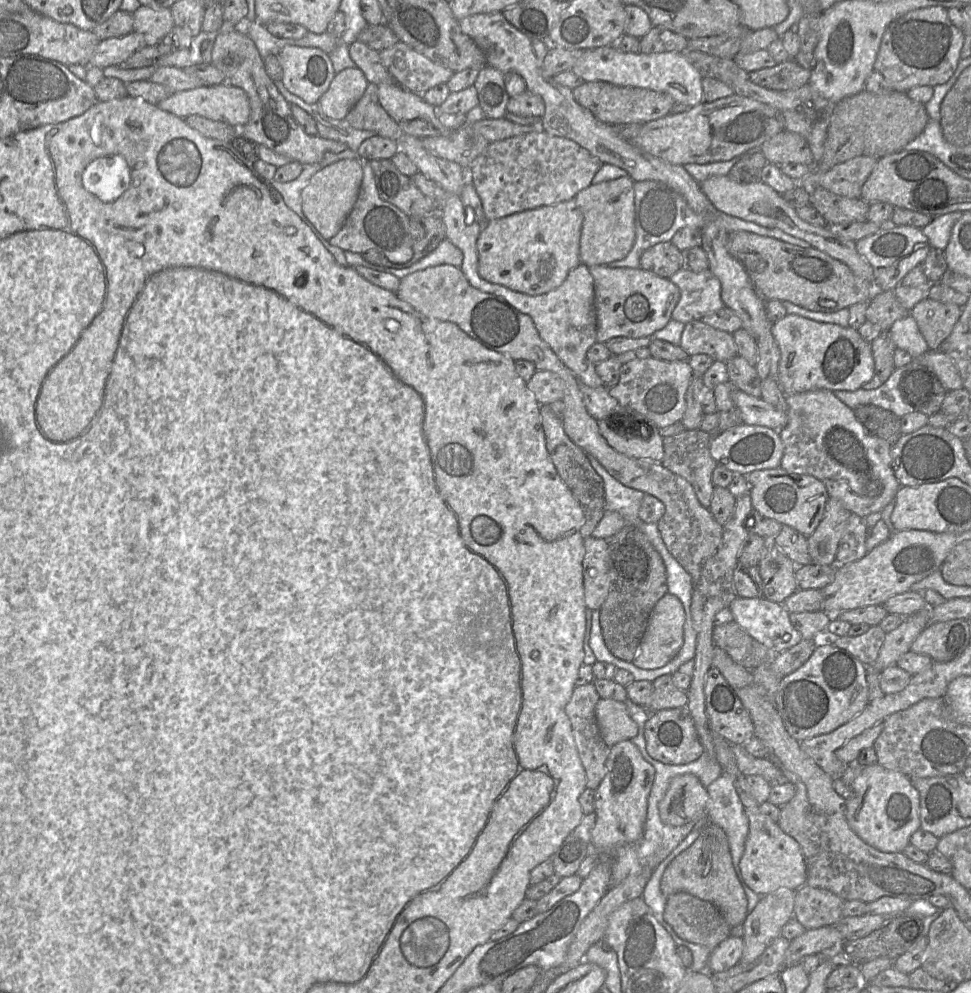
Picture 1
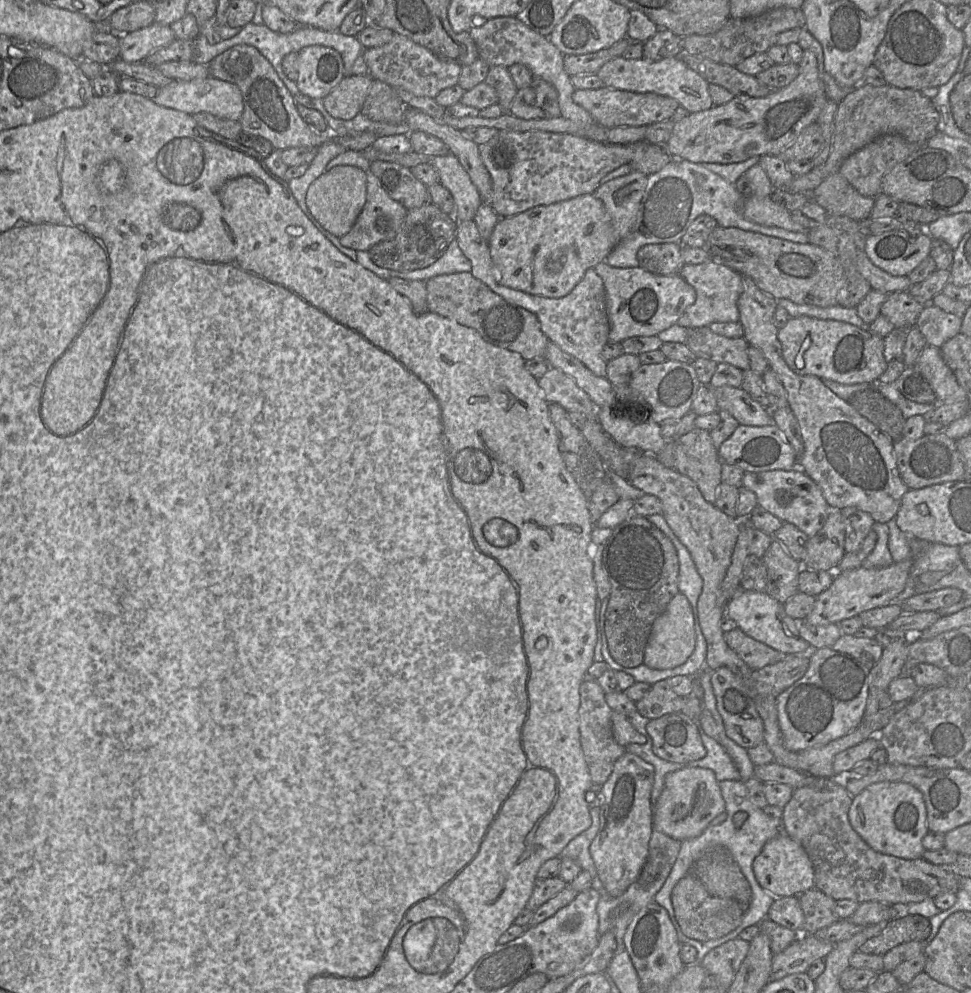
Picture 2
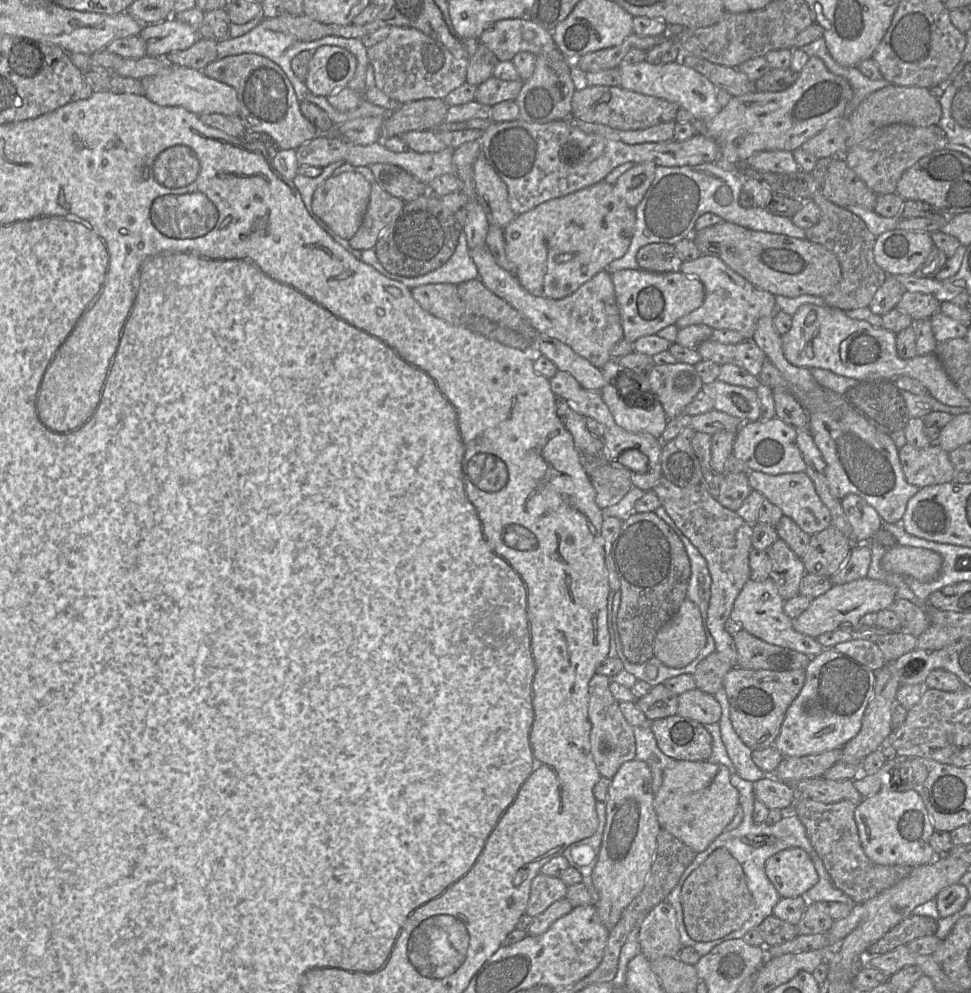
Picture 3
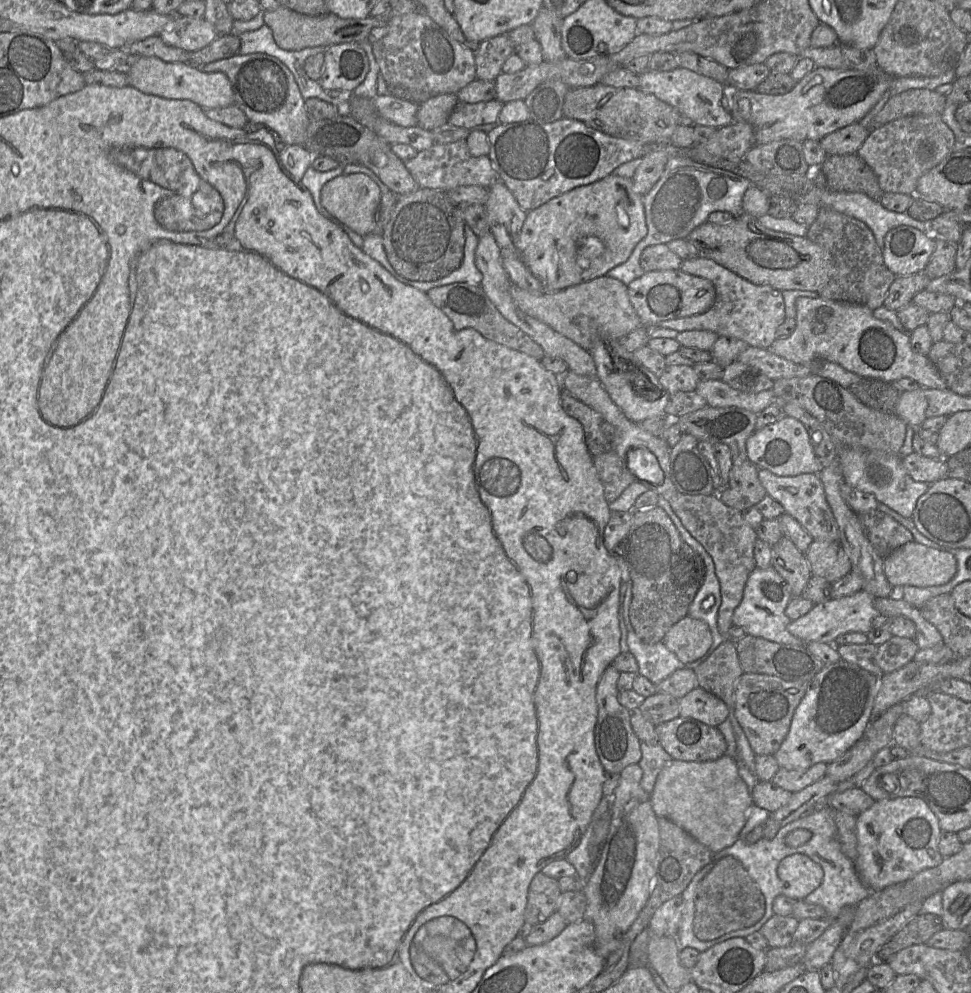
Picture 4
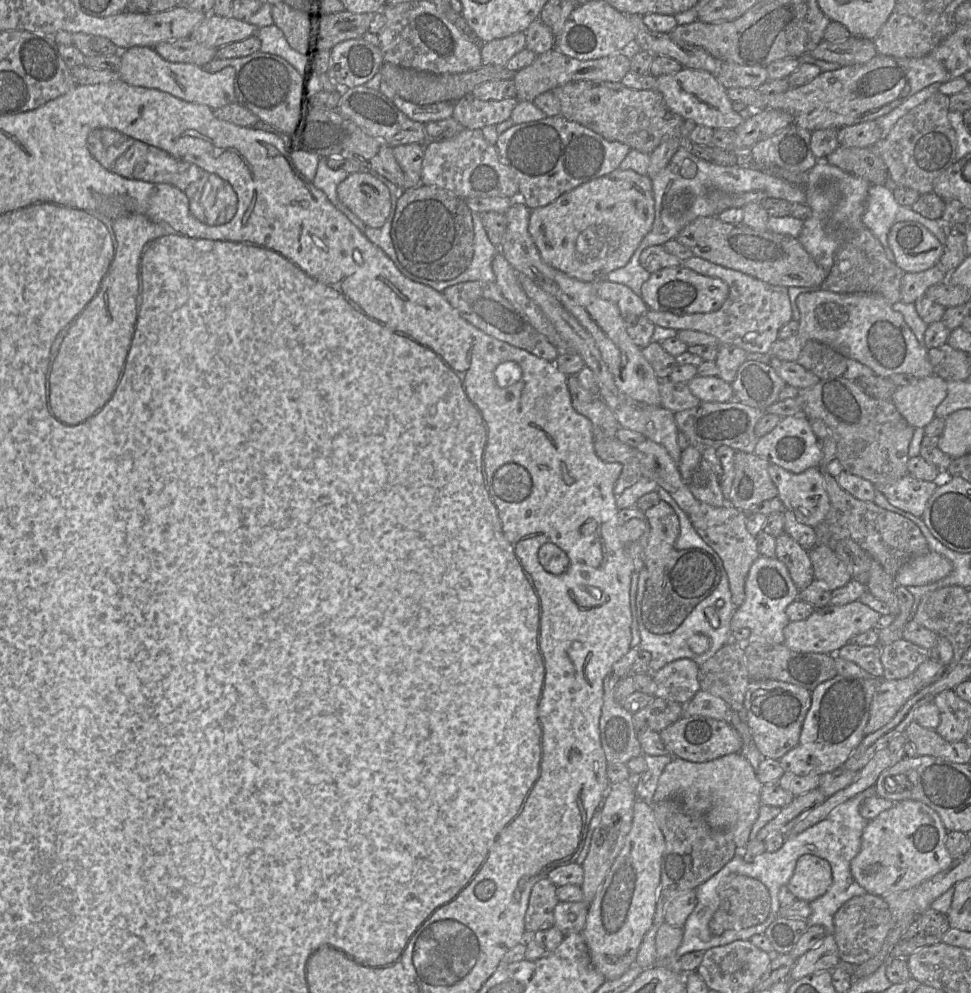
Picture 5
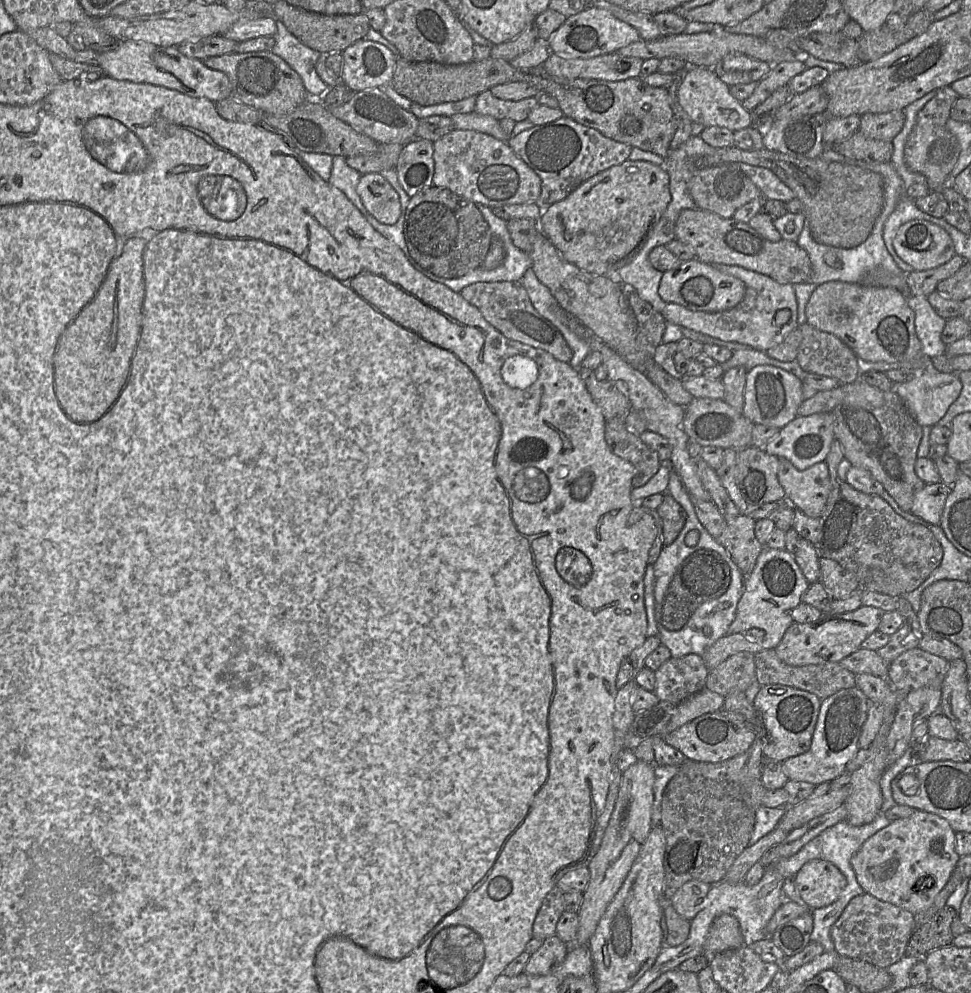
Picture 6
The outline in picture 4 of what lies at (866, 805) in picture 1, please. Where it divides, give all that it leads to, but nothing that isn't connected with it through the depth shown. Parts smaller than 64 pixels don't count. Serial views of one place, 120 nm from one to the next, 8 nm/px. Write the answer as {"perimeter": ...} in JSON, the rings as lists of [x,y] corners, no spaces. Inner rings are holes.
{"perimeter":[[[900,797],[878,800],[856,816],[858,856],[855,868],[861,881],[873,892],[905,882],[944,859],[938,849],[939,820],[924,800]]]}

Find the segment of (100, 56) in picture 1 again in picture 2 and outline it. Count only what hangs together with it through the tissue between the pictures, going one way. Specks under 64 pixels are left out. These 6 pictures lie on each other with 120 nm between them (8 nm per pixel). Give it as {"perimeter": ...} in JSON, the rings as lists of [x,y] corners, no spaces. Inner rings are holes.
{"perimeter":[[[153,22],[130,33],[120,34],[119,58],[125,62],[141,62],[153,51],[176,40],[169,25]]]}

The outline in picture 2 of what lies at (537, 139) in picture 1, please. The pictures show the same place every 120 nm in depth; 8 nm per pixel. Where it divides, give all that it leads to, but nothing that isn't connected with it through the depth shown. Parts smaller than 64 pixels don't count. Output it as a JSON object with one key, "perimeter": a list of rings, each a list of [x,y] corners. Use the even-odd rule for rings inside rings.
{"perimeter":[[[499,130],[488,142],[479,145],[480,157],[492,180],[490,206],[500,218],[506,218],[540,205],[591,194],[600,186],[599,181],[605,175],[624,164],[630,164],[635,154],[645,152],[648,145],[646,141],[630,144],[602,143],[568,133]]]}

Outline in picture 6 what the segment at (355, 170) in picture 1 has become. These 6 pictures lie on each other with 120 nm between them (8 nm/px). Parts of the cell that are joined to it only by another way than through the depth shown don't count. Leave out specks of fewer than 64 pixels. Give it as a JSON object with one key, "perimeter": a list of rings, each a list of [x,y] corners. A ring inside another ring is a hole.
{"perimeter":[[[376,172],[362,174],[356,191],[367,211],[379,222],[392,225],[400,217],[400,199],[392,185]]]}

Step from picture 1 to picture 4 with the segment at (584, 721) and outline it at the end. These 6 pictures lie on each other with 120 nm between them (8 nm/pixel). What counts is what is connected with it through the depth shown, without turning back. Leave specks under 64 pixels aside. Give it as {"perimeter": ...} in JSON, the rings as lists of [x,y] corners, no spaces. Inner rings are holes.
{"perimeter":[[[612,665],[601,675],[596,687],[597,721],[594,741],[599,760],[607,773],[620,773],[625,767],[638,764],[641,759],[640,740],[631,726],[631,711],[618,701],[618,686],[620,672]]]}

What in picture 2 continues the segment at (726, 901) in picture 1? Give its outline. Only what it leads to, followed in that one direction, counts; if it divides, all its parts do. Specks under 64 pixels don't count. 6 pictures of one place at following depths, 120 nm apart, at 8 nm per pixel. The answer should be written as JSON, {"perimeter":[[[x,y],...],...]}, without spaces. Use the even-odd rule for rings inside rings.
{"perimeter":[[[722,845],[710,846],[703,850],[694,861],[689,873],[695,875],[706,890],[714,896],[736,900],[744,912],[751,902],[751,888],[730,851]]]}

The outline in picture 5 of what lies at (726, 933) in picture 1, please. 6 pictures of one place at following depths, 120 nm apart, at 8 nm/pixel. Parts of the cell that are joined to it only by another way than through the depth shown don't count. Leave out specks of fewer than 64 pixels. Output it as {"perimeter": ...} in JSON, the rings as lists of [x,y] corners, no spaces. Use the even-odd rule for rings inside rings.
{"perimeter":[[[730,874],[718,887],[719,907],[714,913],[709,929],[714,935],[721,935],[727,930],[741,930],[763,923],[771,909],[771,897],[768,889],[759,880]]]}

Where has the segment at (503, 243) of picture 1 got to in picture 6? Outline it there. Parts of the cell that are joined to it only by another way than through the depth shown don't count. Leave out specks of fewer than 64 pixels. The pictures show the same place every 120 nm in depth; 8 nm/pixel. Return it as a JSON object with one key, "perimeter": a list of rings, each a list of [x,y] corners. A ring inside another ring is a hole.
{"perimeter":[[[627,159],[623,163],[610,167],[609,169],[606,169],[584,181],[563,200],[549,206],[542,206],[544,209],[538,219],[538,226],[540,231],[547,236],[566,261],[591,274],[613,275],[614,271],[619,266],[630,262],[642,249],[670,201],[669,175],[664,167],[646,161],[631,161]]]}

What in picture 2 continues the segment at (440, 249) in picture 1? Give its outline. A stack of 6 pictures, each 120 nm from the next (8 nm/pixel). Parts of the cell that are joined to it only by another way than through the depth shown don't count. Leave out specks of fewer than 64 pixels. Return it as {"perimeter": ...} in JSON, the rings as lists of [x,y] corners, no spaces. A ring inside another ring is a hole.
{"perimeter":[[[454,239],[446,252],[432,265],[413,271],[397,271],[397,276],[407,280],[427,281],[435,276],[458,272],[471,272],[471,263],[463,254],[457,241]]]}

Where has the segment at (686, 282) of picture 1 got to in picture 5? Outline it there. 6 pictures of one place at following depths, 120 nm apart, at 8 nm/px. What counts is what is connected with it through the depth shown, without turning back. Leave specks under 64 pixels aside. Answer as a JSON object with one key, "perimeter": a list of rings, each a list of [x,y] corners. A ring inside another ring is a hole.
{"perimeter":[[[694,256],[683,261],[683,266],[701,275],[719,278],[729,286],[729,295],[722,307],[715,311],[705,314],[675,315],[668,312],[648,310],[646,317],[656,326],[680,330],[695,330],[715,336],[721,345],[732,345],[745,350],[747,353],[770,354],[772,345],[778,339],[779,330],[792,320],[792,308],[788,294],[788,288],[774,286],[764,281],[758,280],[742,272],[724,268],[720,265]]]}

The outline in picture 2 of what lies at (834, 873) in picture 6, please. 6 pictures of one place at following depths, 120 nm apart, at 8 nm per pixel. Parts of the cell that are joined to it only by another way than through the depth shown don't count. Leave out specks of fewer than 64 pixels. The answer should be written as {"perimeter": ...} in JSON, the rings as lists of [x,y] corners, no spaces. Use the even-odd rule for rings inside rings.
{"perimeter":[[[788,835],[769,840],[754,859],[752,869],[760,886],[775,898],[799,896],[814,888],[814,870],[804,848]]]}

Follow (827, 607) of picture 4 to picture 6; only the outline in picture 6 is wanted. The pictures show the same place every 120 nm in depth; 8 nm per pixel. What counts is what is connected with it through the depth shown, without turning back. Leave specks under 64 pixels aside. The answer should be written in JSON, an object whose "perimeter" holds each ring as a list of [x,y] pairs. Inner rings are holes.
{"perimeter":[[[872,606],[841,614],[823,614],[816,622],[792,623],[775,647],[778,658],[790,666],[817,665],[840,662],[843,658],[861,648],[862,642],[878,630],[882,610]]]}

